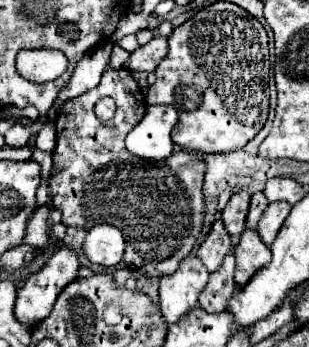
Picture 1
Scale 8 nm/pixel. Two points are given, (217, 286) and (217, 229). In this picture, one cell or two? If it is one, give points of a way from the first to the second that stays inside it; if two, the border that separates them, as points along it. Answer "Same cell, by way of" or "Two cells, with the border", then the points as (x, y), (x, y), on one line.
Two cells, with the border (210, 273), (213, 273), (214, 271), (217, 271), (220, 268), (220, 265), (222, 264), (224, 257), (229, 253), (229, 250), (231, 248)

